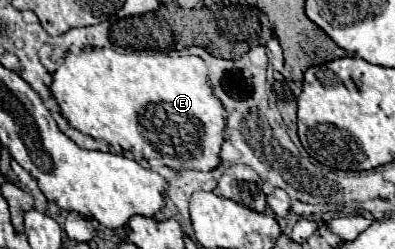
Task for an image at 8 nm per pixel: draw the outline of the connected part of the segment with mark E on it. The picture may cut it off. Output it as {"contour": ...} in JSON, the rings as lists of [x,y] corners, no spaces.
{"contour":[[[88,47],[80,53],[68,51],[64,61],[52,73],[50,93],[70,127],[94,139],[102,139],[108,145],[120,145],[130,153],[142,153],[146,159],[160,159],[172,169],[210,171],[220,163],[218,151],[224,141],[224,109],[222,103],[212,95],[206,65],[200,57],[170,57],[168,53],[152,49],[116,53],[112,49]]]}

